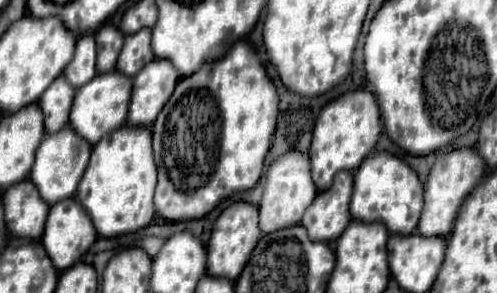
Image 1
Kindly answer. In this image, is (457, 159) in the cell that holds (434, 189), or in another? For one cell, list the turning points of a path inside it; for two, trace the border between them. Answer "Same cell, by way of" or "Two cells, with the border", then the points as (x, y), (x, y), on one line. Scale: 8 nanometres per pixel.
Same cell, by way of (434, 183)

